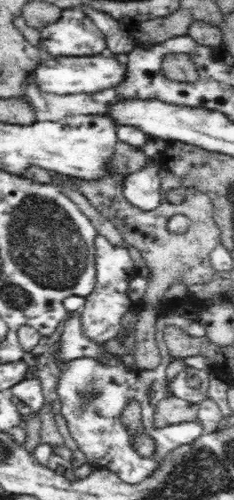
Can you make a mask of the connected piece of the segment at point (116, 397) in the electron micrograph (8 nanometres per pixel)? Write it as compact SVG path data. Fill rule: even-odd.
M170 314L159 315L157 318L157 344L161 352L161 363L152 370L142 370L140 367L126 367L120 355L114 355L104 350L105 363L90 358L82 357L68 361L60 371L58 378L57 393L60 399L60 414L68 423L68 430L77 442L79 450L84 453L87 463L94 468L106 467L116 473L128 484L138 484L148 478L157 468L165 456L180 445L192 444L194 440L201 437L202 431L200 419L171 426L155 427L155 406L164 396L164 385L166 384L166 367L173 357L163 339L163 328L168 325L176 326L189 334L204 336L206 329L200 322L190 321L188 317ZM136 399L140 403L141 415L143 416L144 433L154 441L154 452L149 456L142 456L134 447L134 441L122 425L123 410L128 401Z

